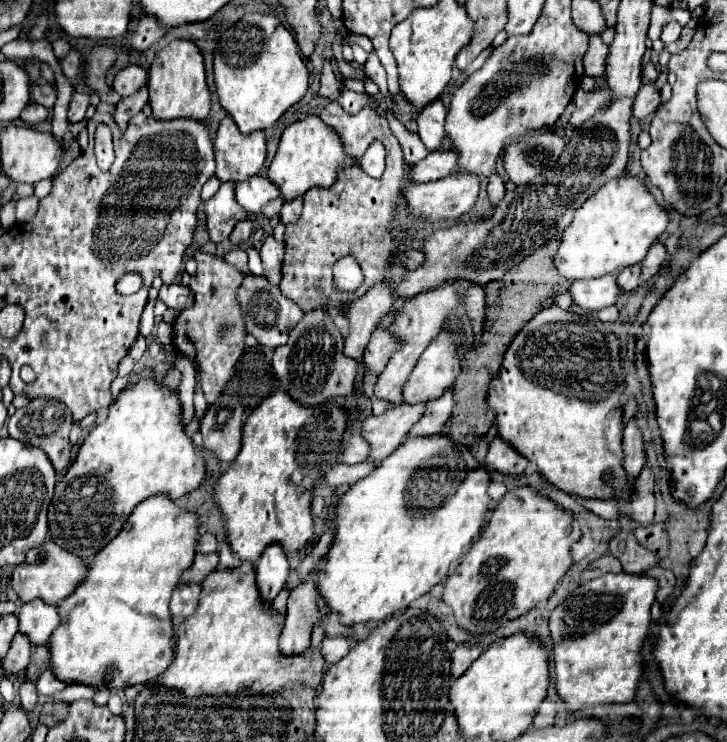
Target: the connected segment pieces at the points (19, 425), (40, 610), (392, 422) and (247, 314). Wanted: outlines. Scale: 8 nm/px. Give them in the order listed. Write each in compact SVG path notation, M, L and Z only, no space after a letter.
M43 402L43 406L39 406L37 410L23 410L23 408L17 408L15 414L9 418L9 436L21 440L21 442L27 442L27 444L33 444L33 446L39 446L41 450L45 450L45 454L49 456L55 472L65 472L71 464L71 444L69 444L69 430L71 430L71 412L65 410L65 408L57 408L57 406L51 406L47 408L47 404Z
M31 600L19 610L19 632L27 634L31 644L47 644L53 628L61 624L57 606L43 604L43 600Z
M391 404L381 416L369 416L363 422L363 438L371 444L369 460L381 462L409 434L409 428L425 414L425 404Z
M251 272L243 274L243 284L241 290L237 292L237 302L245 320L247 334L255 336L261 346L269 346L269 348L277 348L279 344L285 344L289 330L295 328L295 324L301 320L303 314L303 310L297 304L293 304L293 300L281 296L279 286L273 286L265 276L255 276Z

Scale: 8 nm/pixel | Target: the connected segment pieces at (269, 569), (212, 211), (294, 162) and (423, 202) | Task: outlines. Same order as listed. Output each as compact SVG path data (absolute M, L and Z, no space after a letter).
M273 542L263 550L257 564L257 586L265 600L273 600L277 592L285 586L285 580L289 576L289 558L287 552L281 550L281 544Z
M221 184L211 200L205 202L203 210L207 214L207 228L213 242L223 242L229 238L233 226L247 218L247 212L237 204L233 196L235 184Z
M307 116L305 120L299 120L285 128L267 176L279 184L281 196L285 200L291 200L305 194L313 186L331 186L337 180L337 174L349 166L353 166L353 160L345 152L337 130L325 126L319 116Z
M473 172L445 176L437 182L409 184L405 190L407 206L425 218L459 218L475 206L479 196L479 176Z

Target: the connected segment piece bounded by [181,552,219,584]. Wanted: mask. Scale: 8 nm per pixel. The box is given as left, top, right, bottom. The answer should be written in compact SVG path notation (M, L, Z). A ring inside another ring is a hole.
M215 552L213 554L197 554L191 568L183 572L181 582L187 582L187 584L197 582L197 584L201 584L217 568L217 564L219 564L219 556Z

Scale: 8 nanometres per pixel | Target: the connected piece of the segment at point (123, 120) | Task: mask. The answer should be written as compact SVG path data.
M143 86L141 90L137 90L133 96L123 98L123 100L117 104L117 112L115 112L115 116L113 116L113 118L117 120L117 124L119 124L119 128L125 128L127 122L129 122L137 112L141 112L147 102L149 102L149 90L147 90L147 86Z

